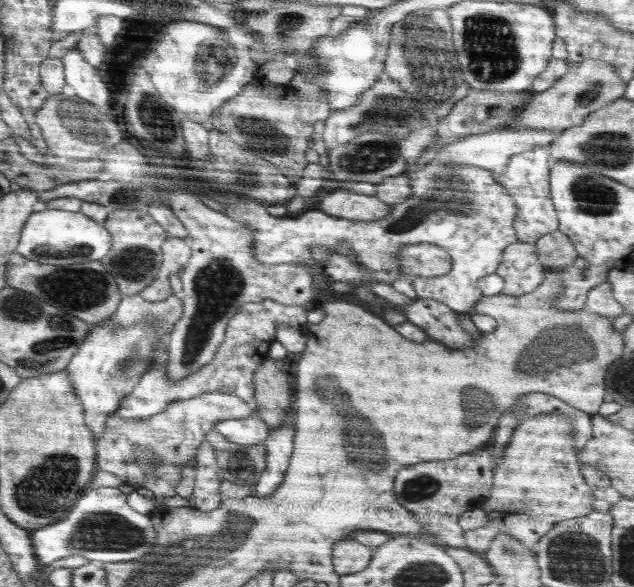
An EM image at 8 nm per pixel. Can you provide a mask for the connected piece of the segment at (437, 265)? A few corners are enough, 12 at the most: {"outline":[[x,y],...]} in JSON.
{"outline":[[433,243],[404,246],[392,287],[417,299],[415,277],[446,275],[452,260]]}

